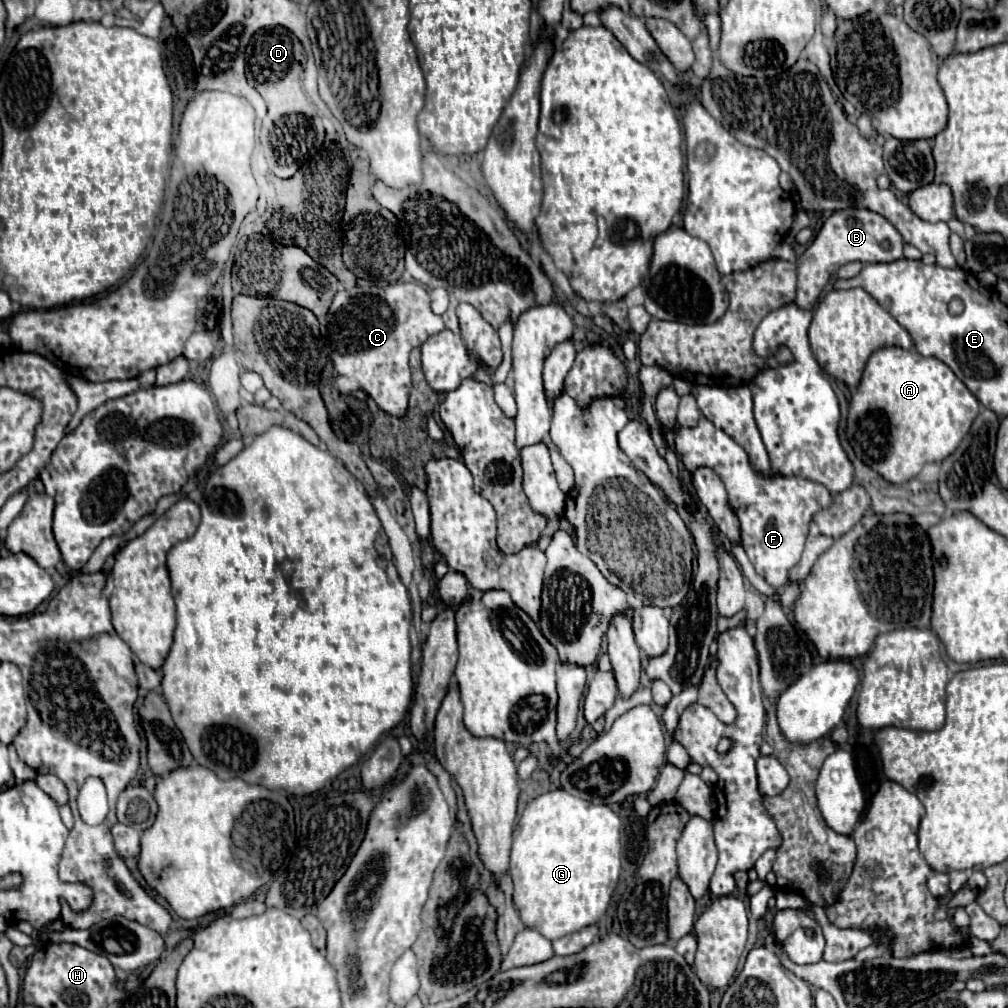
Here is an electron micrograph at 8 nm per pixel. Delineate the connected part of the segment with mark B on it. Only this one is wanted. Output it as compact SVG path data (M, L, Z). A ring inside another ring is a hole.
M842 209L834 211L818 231L816 239L810 243L810 247L804 251L804 255L798 257L798 297L796 305L804 309L812 309L818 301L822 289L828 285L830 277L846 263L860 261L860 263L890 263L896 259L902 259L902 247L904 239L896 231L892 223L888 223L882 215L870 211L870 209Z

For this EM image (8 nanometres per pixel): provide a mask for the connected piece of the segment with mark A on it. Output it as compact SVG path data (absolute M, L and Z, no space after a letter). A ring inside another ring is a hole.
M882 347L874 351L866 363L860 387L850 401L846 433L854 453L890 483L906 483L914 479L926 463L944 461L970 431L972 421L980 413L978 399L952 373L952 369L936 357L922 357L902 347Z

